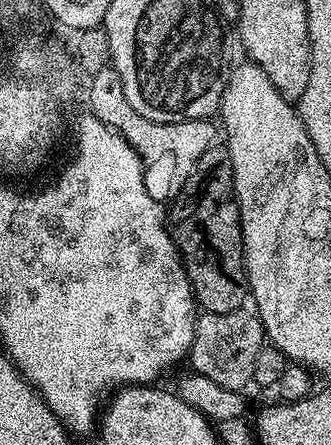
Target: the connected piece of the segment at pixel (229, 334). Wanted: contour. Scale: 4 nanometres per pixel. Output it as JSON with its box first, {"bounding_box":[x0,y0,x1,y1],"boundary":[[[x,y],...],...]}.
{"bounding_box":[187,309,266,391],"boundary":[[[242,309],[231,313],[211,313],[210,311],[198,314],[195,325],[195,337],[187,356],[187,363],[190,363],[192,370],[203,377],[211,377],[215,385],[223,385],[223,389],[241,391],[253,379],[257,371],[257,358],[261,355],[261,346],[266,346],[265,330],[261,324],[256,310]]]}

